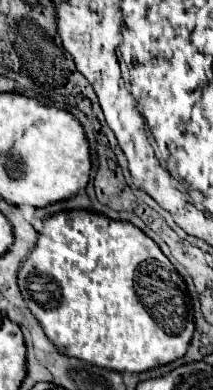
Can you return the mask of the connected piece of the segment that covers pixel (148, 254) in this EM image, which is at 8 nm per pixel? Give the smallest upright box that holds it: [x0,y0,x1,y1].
[17,211,195,373]

